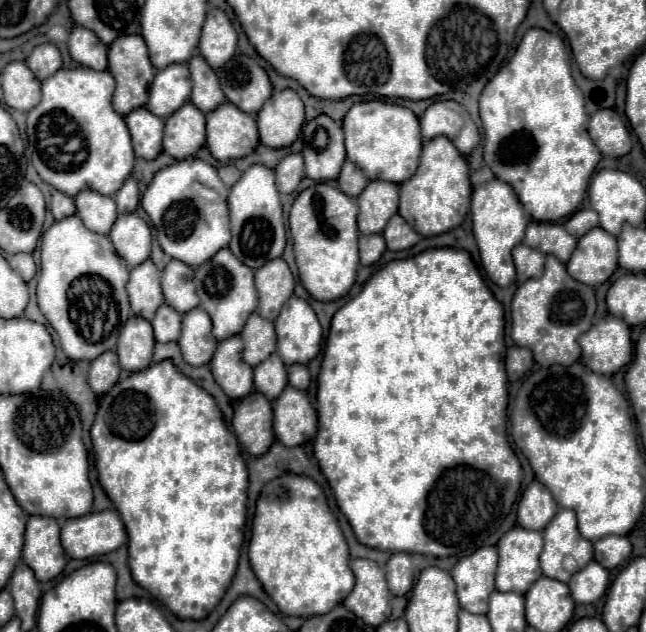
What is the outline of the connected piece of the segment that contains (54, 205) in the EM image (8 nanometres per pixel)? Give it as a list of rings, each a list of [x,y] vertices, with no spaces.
[[[53,191],[51,195],[51,213],[55,219],[63,219],[75,213],[75,203],[73,197],[61,193],[61,191]]]

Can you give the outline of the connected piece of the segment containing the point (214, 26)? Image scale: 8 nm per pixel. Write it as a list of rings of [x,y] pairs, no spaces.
[[[211,7],[207,11],[207,19],[201,31],[201,39],[199,39],[201,57],[205,57],[205,61],[213,69],[219,69],[233,57],[235,47],[237,47],[235,27],[231,25],[225,11]]]

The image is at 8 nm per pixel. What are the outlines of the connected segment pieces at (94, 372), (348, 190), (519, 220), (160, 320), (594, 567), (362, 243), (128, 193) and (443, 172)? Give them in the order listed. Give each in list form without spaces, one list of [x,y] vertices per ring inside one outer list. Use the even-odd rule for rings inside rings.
[[[105,351],[91,361],[87,381],[97,395],[103,395],[105,391],[109,391],[109,387],[113,387],[113,383],[117,383],[119,375],[121,375],[121,367],[117,363],[117,353]]]
[[[345,161],[341,175],[337,179],[337,187],[349,197],[357,197],[365,189],[365,183],[369,183],[369,179],[363,175],[363,171],[355,163]]]
[[[493,179],[487,185],[477,187],[473,191],[471,219],[473,219],[473,233],[477,239],[481,263],[483,263],[487,277],[499,287],[509,287],[515,281],[515,267],[513,267],[511,251],[515,245],[523,243],[529,215],[525,213],[525,209],[521,207],[517,197],[513,195],[513,189],[507,183]]]
[[[161,305],[157,309],[157,315],[153,317],[151,325],[153,325],[153,331],[155,331],[157,343],[177,341],[179,333],[181,333],[181,315],[177,311],[173,311],[173,307]]]
[[[591,561],[587,567],[577,571],[577,575],[573,575],[567,585],[575,603],[595,603],[607,591],[609,571],[605,571],[605,567],[601,567],[597,561]]]
[[[361,235],[359,237],[359,257],[361,265],[373,265],[381,259],[385,251],[383,235]]]
[[[129,177],[129,179],[123,183],[121,191],[117,191],[117,195],[113,195],[113,199],[115,199],[115,203],[117,203],[117,211],[119,211],[119,213],[125,213],[125,211],[133,213],[133,211],[137,209],[137,205],[139,205],[139,189],[137,189],[135,179]]]
[[[445,135],[425,141],[417,173],[409,181],[401,183],[399,215],[425,237],[441,235],[463,223],[469,211],[469,199],[471,181],[465,157],[457,151],[457,147],[453,147],[449,139],[445,139]]]

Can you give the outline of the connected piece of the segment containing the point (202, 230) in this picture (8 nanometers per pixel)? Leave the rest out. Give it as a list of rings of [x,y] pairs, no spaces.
[[[189,157],[157,171],[141,199],[141,205],[157,229],[161,249],[169,257],[179,259],[189,267],[199,267],[221,247],[229,245],[227,193],[229,189],[213,165],[203,159]]]

